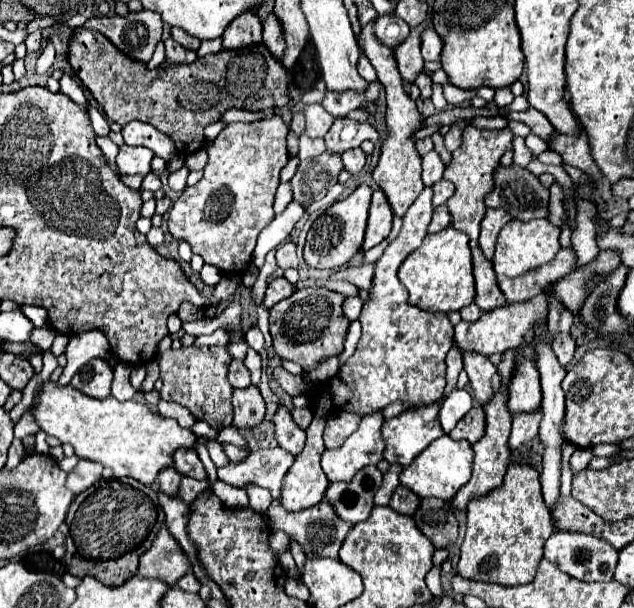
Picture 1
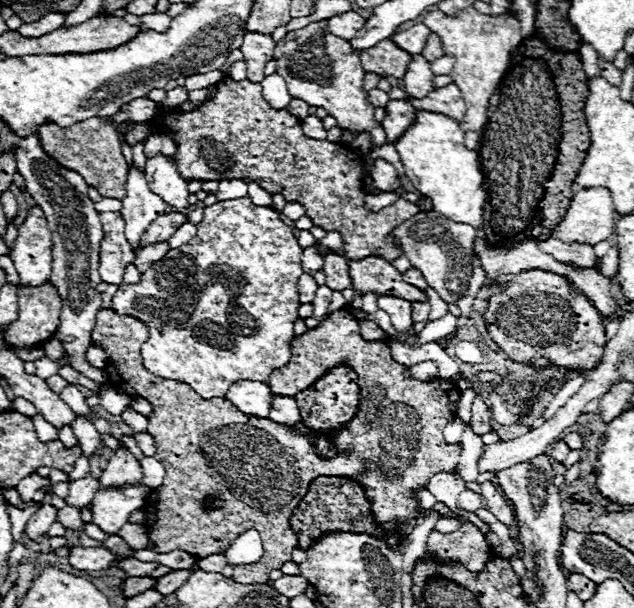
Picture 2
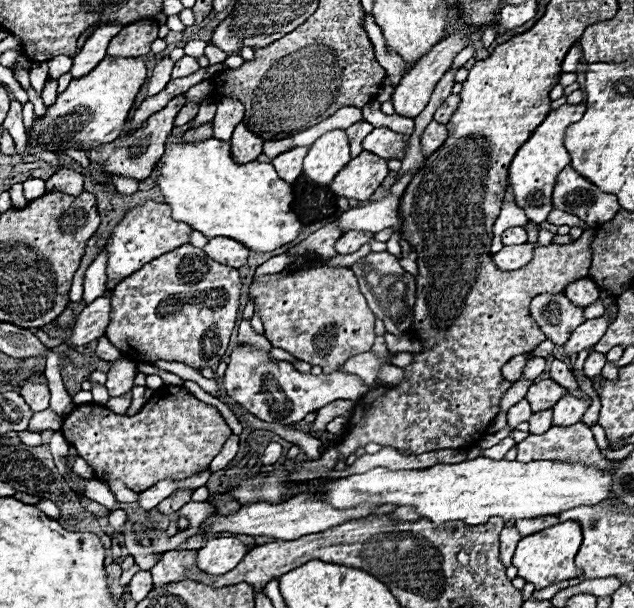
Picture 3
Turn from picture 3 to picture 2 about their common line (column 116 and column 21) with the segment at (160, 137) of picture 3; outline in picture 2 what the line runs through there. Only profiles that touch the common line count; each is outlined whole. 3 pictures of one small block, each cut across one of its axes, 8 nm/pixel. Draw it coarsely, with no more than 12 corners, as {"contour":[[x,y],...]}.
{"contour":[[36,134],[18,142],[18,172],[52,232],[62,296],[54,338],[84,360],[102,294],[98,212],[86,182],[50,158]]}

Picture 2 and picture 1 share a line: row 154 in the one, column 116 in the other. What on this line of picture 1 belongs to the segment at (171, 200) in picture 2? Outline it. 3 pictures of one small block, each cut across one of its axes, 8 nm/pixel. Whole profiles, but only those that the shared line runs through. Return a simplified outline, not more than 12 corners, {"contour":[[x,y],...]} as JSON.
{"contour":[[120,146],[116,166],[120,176],[150,172],[154,152]]}

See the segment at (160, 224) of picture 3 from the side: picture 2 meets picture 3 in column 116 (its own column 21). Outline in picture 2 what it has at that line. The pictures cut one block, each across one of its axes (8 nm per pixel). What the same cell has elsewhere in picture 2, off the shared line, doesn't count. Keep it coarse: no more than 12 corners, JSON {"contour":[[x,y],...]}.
{"contour":[[38,204],[28,210],[8,256],[20,284],[52,270],[52,236]]}

